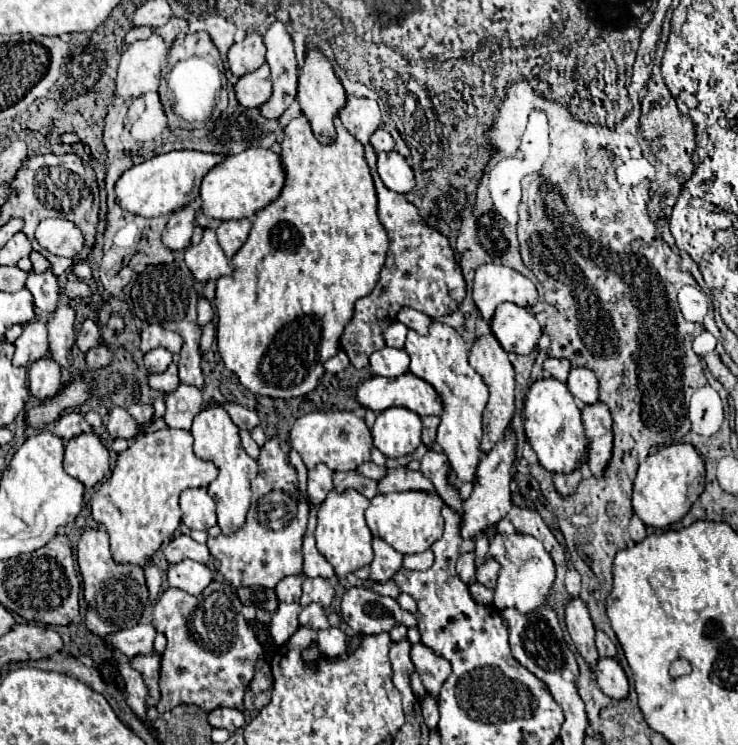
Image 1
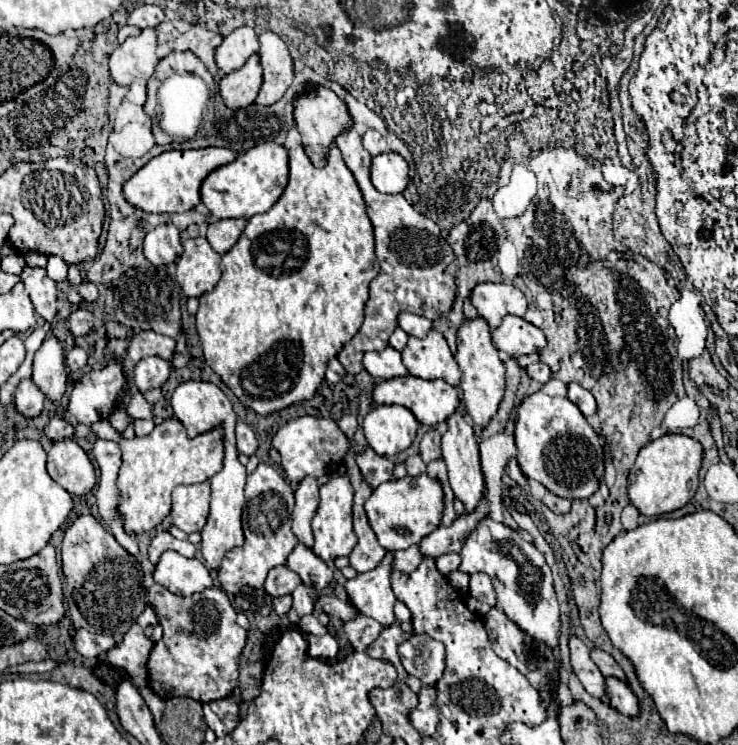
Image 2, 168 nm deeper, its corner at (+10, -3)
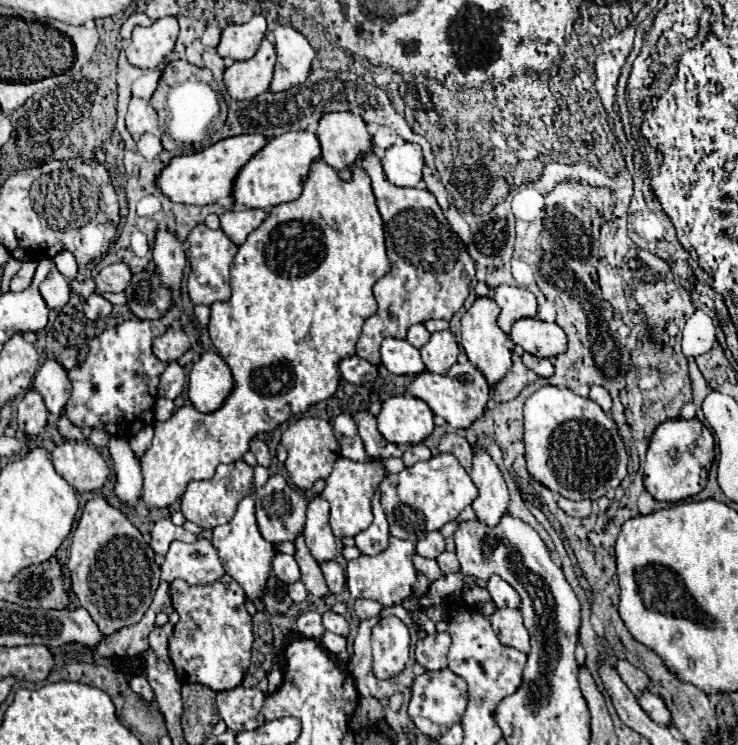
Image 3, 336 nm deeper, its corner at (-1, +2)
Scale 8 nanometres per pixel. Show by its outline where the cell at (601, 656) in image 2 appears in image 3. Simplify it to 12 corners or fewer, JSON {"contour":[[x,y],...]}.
{"contour":[[628,661],[616,671],[636,697],[648,689],[650,677]]}

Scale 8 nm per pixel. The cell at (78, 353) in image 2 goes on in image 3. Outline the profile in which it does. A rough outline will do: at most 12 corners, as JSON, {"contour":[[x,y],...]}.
{"contour":[[74,347],[58,355],[58,361],[66,371],[76,365],[78,351]]}

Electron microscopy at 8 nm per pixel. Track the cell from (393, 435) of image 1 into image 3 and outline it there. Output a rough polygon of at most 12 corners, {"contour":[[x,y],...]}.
{"contour":[[414,395],[382,403],[378,429],[396,445],[422,443],[434,413]]}

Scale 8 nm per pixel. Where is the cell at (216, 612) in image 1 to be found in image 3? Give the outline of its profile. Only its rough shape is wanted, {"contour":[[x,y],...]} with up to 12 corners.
{"contour":[[230,575],[170,583],[180,681],[238,687],[254,643]]}

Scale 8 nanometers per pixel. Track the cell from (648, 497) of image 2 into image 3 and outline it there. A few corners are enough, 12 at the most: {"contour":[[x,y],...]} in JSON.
{"contour":[[698,419],[662,421],[646,453],[656,501],[700,493],[716,457]]}

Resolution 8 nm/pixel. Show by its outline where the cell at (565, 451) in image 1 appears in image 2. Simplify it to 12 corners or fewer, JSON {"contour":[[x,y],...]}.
{"contour":[[529,394],[517,410],[523,474],[589,498],[601,438],[569,398]]}

